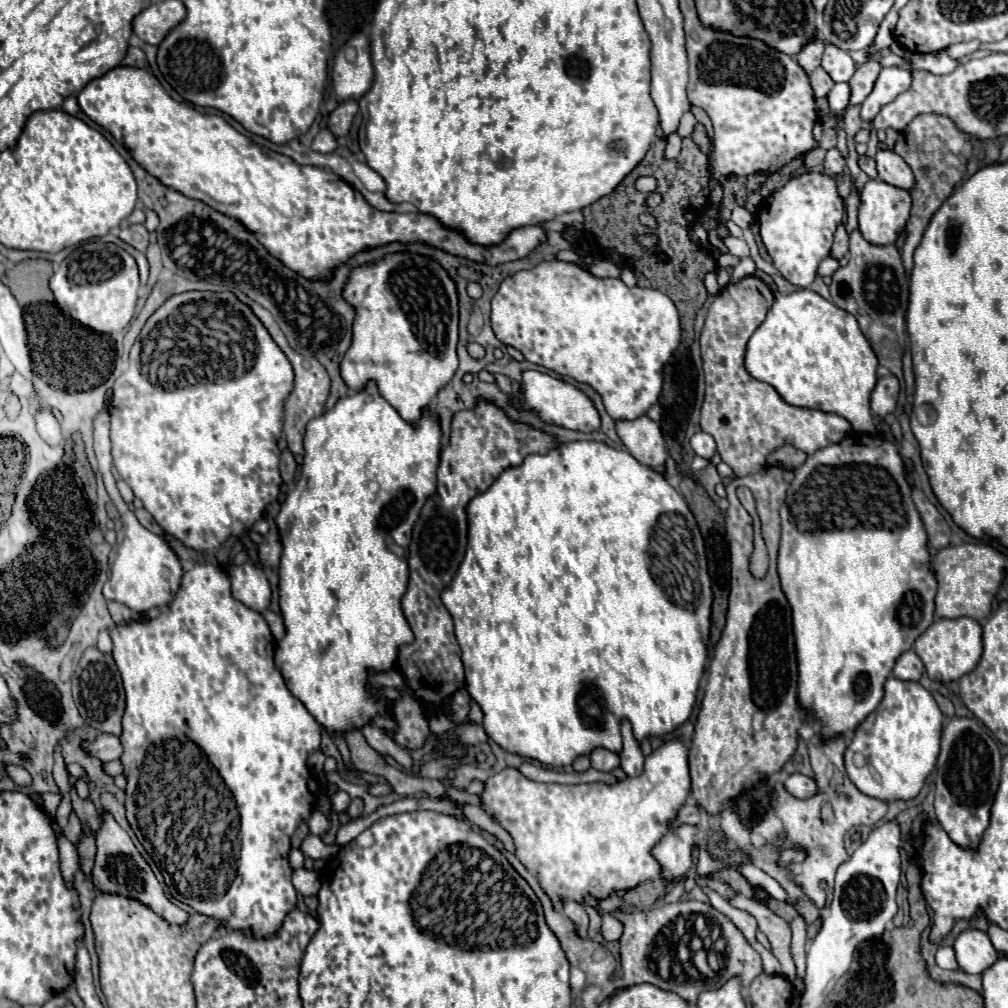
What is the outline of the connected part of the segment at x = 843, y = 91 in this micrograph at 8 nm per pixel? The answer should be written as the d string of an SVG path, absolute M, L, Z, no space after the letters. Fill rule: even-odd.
M848 82L834 84L834 88L828 92L830 114L836 116L838 120L842 120L846 110L848 110L848 102L850 102L850 84Z

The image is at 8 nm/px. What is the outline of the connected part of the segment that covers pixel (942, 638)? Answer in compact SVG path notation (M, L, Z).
M940 618L930 624L930 628L914 644L914 652L926 666L926 672L932 680L954 682L960 676L972 672L982 656L982 626L974 618Z

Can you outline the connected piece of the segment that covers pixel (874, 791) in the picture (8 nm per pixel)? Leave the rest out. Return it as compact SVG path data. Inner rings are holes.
M890 676L884 688L886 694L880 706L856 728L852 742L846 748L846 772L854 786L870 798L884 802L912 800L920 794L928 774L936 766L944 716L932 694L918 682L904 682ZM856 752L866 756L862 768L856 768L852 762Z

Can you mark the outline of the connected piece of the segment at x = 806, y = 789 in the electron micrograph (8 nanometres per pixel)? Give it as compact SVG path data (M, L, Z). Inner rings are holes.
M790 774L784 780L784 788L796 798L808 798L808 796L812 796L816 792L814 780L808 778L808 776L802 776L802 774Z

